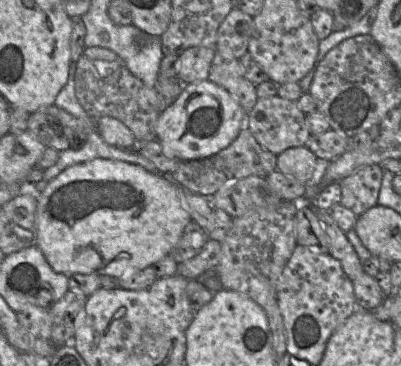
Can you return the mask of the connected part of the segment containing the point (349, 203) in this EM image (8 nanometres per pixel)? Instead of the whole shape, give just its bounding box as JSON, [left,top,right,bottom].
[339,164,384,216]

